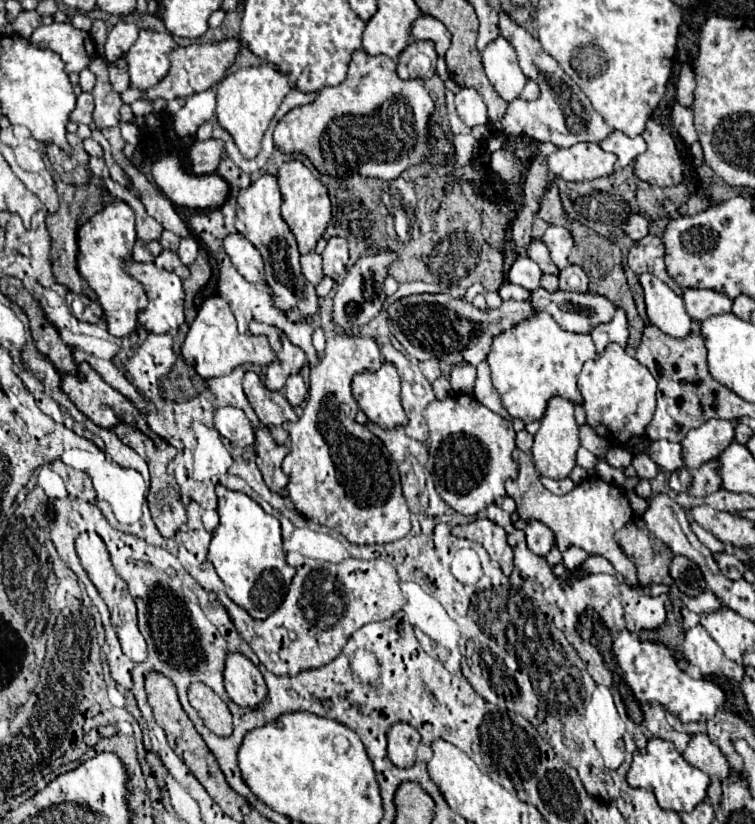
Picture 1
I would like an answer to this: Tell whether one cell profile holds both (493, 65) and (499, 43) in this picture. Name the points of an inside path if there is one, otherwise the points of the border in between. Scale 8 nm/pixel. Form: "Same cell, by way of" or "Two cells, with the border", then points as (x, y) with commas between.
Same cell, by way of (500, 54)

